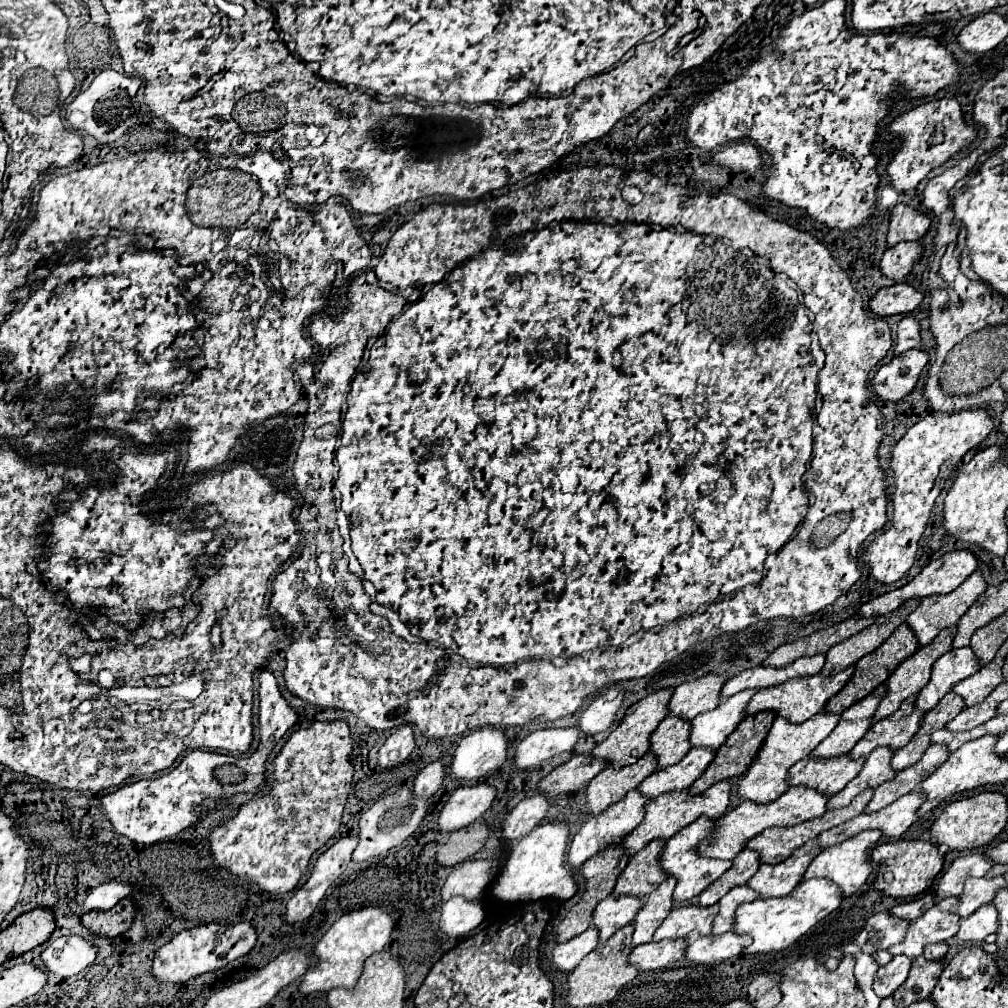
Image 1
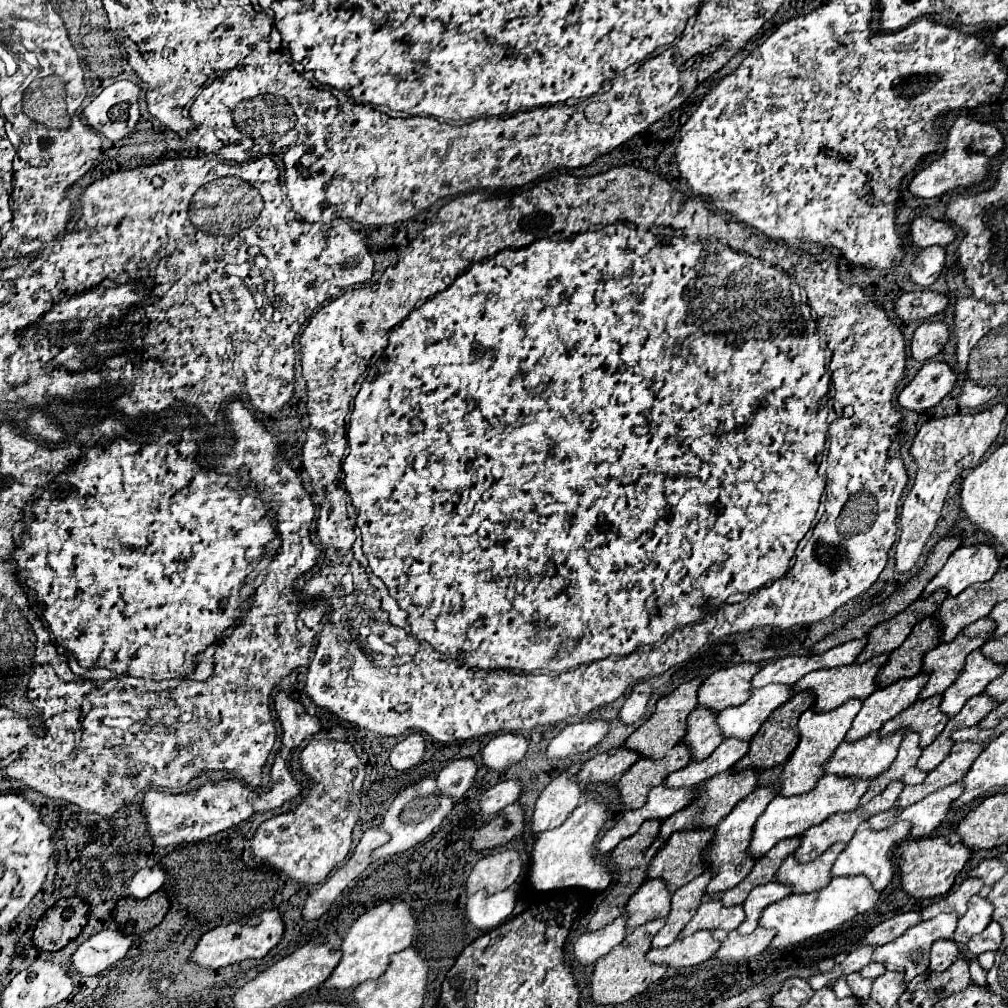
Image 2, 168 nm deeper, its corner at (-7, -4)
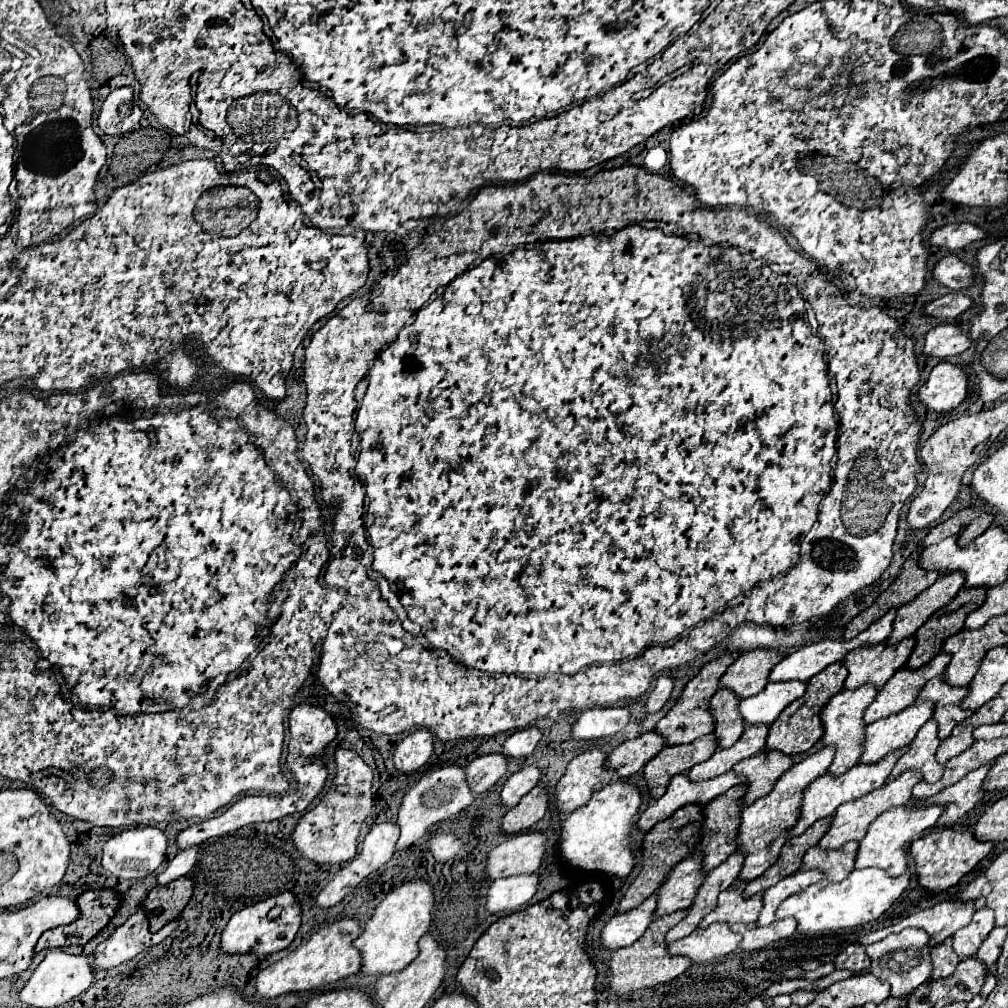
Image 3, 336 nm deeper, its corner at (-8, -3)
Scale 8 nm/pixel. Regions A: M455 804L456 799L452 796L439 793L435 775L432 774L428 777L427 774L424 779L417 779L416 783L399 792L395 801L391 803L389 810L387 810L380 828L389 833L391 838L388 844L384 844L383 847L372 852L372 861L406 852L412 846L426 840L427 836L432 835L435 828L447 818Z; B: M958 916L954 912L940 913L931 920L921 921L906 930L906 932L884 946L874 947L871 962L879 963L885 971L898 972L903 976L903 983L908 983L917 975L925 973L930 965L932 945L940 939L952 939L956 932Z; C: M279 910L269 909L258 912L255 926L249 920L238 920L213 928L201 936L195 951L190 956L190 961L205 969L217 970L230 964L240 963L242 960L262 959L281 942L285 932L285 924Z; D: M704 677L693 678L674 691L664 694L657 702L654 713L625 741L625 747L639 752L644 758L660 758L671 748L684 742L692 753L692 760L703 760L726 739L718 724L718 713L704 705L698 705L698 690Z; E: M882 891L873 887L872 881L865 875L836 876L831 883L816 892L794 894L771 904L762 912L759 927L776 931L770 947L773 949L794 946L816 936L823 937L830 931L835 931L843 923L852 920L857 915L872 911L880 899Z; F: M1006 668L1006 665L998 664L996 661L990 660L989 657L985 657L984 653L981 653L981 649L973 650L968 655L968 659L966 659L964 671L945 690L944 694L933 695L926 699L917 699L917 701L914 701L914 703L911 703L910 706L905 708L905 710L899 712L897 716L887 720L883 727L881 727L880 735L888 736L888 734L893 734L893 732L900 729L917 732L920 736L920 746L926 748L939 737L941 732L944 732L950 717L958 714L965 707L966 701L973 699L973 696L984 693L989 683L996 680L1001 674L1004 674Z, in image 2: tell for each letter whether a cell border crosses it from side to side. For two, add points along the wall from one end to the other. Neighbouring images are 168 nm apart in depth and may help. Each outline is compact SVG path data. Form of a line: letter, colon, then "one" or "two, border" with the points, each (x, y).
A: one
B: one
C: one
D: two, border (698, 705), (687, 717), (683, 741)
E: one
F: two, border (942, 695), (939, 708), (950, 716)

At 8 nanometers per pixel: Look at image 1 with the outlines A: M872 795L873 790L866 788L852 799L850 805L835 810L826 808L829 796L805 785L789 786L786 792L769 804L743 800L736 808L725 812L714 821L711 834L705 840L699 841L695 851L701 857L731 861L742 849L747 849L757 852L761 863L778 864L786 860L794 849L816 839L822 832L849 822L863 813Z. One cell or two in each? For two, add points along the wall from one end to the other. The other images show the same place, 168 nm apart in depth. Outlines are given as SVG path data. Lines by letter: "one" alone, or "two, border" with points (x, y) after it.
A: two, border (827, 811), (793, 826), (766, 828), (750, 838), (745, 843), (745, 848)

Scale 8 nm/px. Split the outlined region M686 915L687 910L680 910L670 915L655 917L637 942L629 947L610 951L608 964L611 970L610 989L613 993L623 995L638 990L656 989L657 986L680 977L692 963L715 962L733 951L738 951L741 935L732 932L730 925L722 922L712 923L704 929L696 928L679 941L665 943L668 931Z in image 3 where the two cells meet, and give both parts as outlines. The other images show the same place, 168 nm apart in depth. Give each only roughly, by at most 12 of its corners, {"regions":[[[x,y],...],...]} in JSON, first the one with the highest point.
{"regions":[[[687,910],[655,917],[637,942],[610,951],[610,989],[623,995],[680,977],[668,931]],[[717,922],[667,944],[670,955],[715,962],[738,951],[741,935]]]}

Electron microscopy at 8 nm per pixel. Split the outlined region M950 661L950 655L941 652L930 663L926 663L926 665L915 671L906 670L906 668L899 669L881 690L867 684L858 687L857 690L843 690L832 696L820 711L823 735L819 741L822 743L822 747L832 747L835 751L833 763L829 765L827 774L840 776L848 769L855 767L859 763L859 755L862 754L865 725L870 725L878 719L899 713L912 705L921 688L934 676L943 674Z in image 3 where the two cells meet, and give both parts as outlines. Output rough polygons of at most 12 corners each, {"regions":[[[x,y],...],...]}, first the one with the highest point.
{"regions":[[[939,653],[915,671],[901,668],[863,712],[864,725],[899,713],[946,670]],[[843,690],[820,711],[822,747],[835,751],[827,774],[859,763],[863,712],[879,690]]]}

